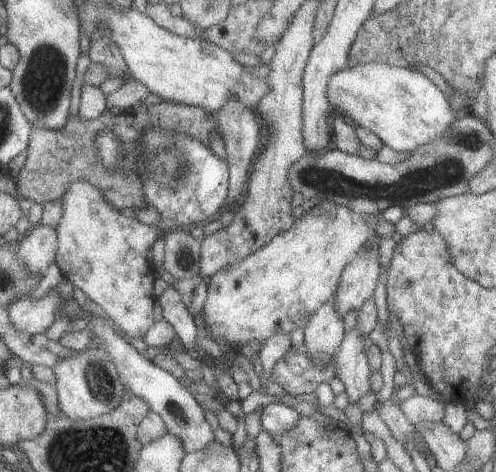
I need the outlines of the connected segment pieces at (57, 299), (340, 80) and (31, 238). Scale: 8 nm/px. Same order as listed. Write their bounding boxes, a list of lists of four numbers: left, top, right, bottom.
[[7,288,66,336],[327,62,458,153],[17,225,57,276]]

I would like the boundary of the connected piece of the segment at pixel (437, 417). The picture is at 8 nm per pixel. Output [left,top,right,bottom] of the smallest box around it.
[399,394,446,424]

